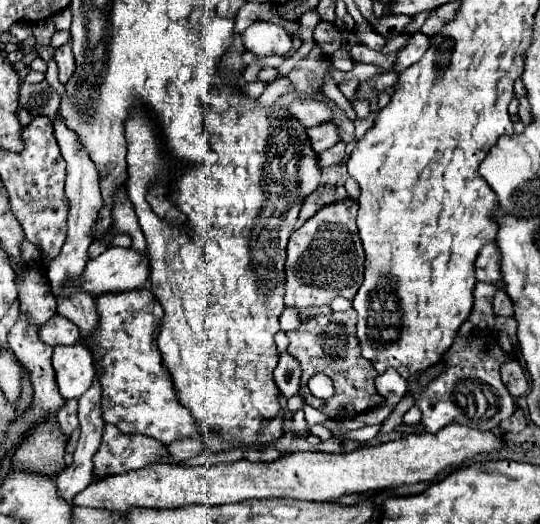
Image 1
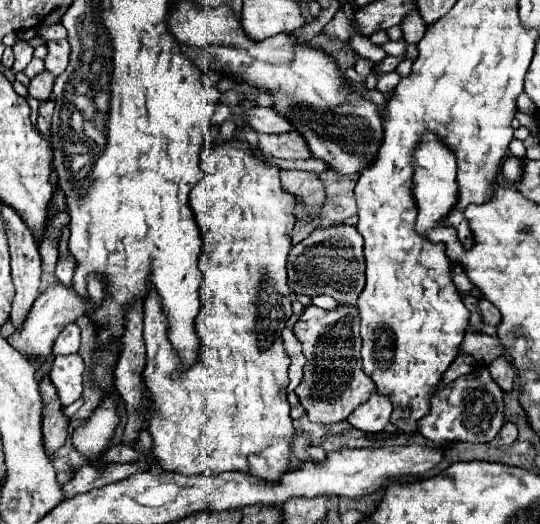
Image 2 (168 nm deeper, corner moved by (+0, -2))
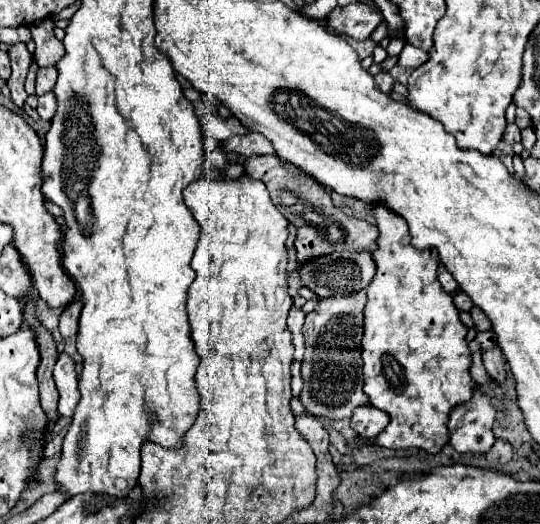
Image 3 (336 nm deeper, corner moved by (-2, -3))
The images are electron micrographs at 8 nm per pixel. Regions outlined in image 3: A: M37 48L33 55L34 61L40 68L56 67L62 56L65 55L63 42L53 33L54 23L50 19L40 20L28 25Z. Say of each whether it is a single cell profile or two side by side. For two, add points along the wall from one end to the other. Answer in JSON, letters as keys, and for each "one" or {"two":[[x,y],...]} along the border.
{"A":"one"}

